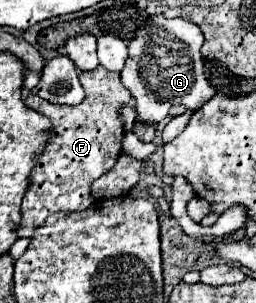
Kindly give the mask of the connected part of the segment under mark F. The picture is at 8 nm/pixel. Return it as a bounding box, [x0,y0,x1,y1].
[21,65,131,237]

